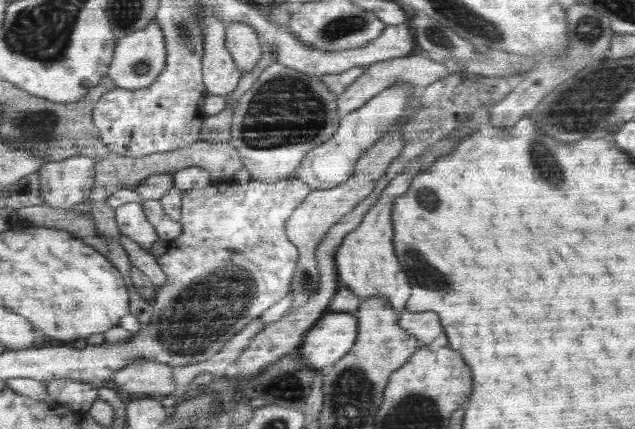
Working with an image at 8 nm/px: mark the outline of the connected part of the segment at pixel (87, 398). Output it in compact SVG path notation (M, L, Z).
M63 377L45 384L48 396L52 396L59 404L72 407L76 411L89 412L94 403L100 399L100 389L94 387L92 383Z

